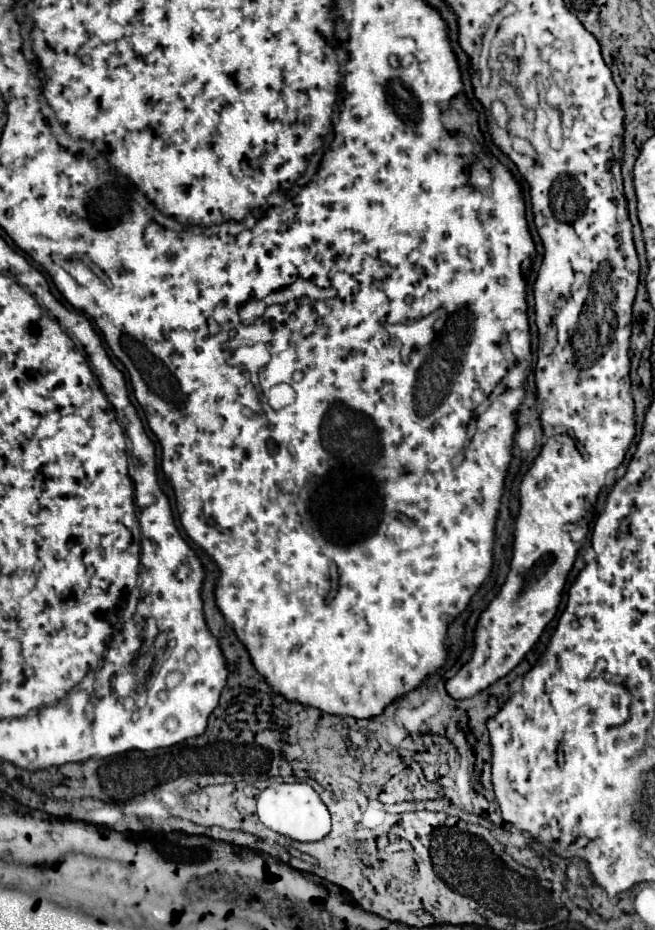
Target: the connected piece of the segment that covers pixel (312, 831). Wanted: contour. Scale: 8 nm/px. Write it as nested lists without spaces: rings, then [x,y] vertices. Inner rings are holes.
[[[276,783],[258,795],[258,817],[272,831],[294,841],[320,841],[330,833],[330,813],[308,783]]]

